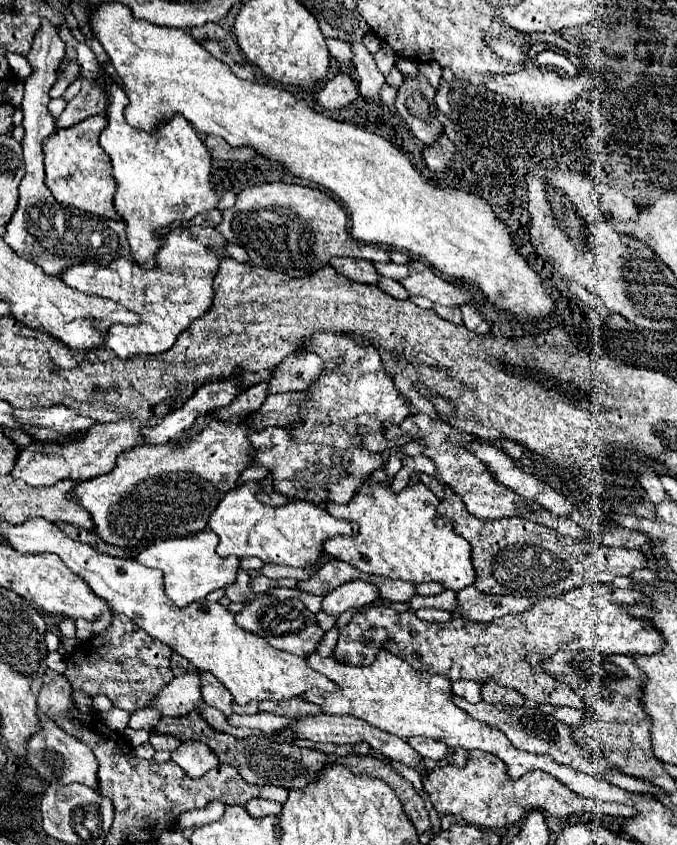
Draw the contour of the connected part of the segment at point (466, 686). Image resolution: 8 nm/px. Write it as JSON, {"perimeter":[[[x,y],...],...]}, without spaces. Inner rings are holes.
{"perimeter":[[[454,681],[454,683],[452,683],[454,695],[464,697],[464,699],[470,701],[470,703],[480,703],[480,701],[482,701],[480,689],[482,689],[482,685],[476,683],[476,681]]]}

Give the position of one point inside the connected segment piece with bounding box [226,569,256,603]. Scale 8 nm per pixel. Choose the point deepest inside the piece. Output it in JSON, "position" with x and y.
{"position":[241,590]}

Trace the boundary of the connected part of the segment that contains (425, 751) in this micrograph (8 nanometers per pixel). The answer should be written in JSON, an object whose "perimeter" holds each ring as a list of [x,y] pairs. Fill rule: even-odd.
{"perimeter":[[[412,737],[408,739],[408,743],[422,755],[422,757],[430,757],[430,759],[446,759],[448,753],[452,753],[452,749],[440,741],[428,739],[428,737]]]}

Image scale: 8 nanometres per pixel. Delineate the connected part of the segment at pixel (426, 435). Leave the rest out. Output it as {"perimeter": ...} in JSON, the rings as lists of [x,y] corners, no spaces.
{"perimeter":[[[410,415],[404,423],[400,425],[388,425],[386,427],[388,431],[388,437],[390,439],[396,439],[400,435],[414,435],[418,437],[424,445],[426,445],[426,451],[424,455],[428,455],[430,459],[434,459],[436,467],[438,467],[438,477],[456,493],[462,497],[462,501],[470,507],[470,513],[474,517],[480,517],[480,519],[502,519],[502,517],[526,517],[526,519],[532,519],[540,525],[546,525],[550,529],[556,529],[558,533],[564,533],[568,535],[566,531],[570,529],[568,525],[562,525],[562,517],[556,517],[548,511],[532,511],[532,505],[522,505],[522,503],[512,503],[512,497],[516,495],[514,491],[508,491],[504,485],[496,483],[492,471],[488,471],[488,467],[484,467],[484,463],[480,463],[480,459],[474,459],[472,451],[468,449],[468,443],[474,443],[478,441],[474,435],[470,433],[464,433],[464,431],[458,431],[456,427],[448,425],[446,421],[442,421],[440,417],[436,419],[430,419],[428,415]]]}

